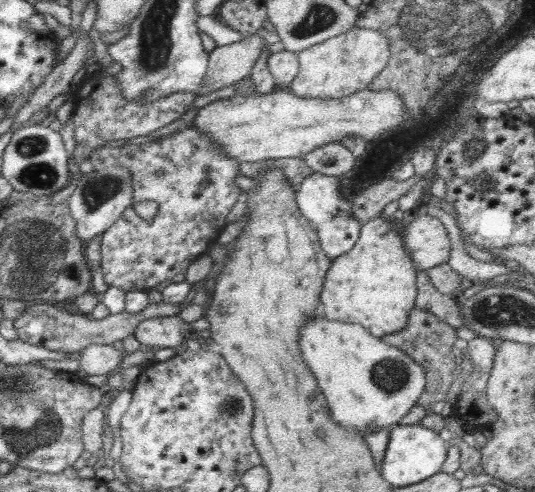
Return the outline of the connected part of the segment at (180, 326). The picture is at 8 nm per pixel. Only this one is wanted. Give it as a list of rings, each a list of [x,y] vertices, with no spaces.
[[[179,315],[155,316],[139,322],[135,338],[147,347],[174,348],[191,338],[195,330]]]

